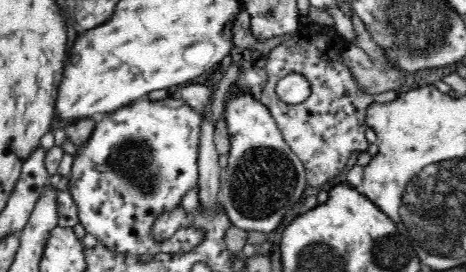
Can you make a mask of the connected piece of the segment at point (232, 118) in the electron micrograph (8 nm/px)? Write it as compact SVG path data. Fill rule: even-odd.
M238 96L228 102L223 118L227 123L229 133L230 151L227 166L222 170L221 184L218 198L220 208L232 226L247 233L256 230L258 232L270 232L280 224L286 212L293 206L298 207L303 199L302 192L306 188L307 180L302 161L288 147L277 123L271 116L269 109L257 100L256 96Z

